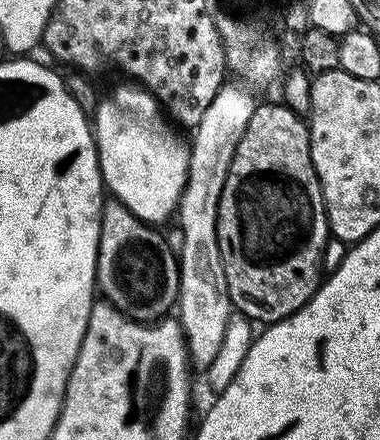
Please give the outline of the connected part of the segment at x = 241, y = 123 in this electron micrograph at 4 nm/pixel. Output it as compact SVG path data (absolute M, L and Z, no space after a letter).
M233 82L223 84L216 94L216 98L212 98L212 106L208 106L204 118L200 118L197 128L193 129L194 141L191 139L188 144L190 169L186 175L186 188L182 192L182 199L178 201L176 209L176 221L178 220L179 226L182 227L182 236L186 239L182 244L183 252L180 252L181 283L178 286L176 308L177 311L182 311L182 316L180 315L182 335L186 338L186 347L190 350L190 359L195 369L210 368L212 358L216 358L216 350L220 346L220 342L224 342L224 330L231 318L230 291L226 289L224 266L217 241L218 203L226 175L230 173L230 163L236 154L236 146L246 132L246 127L256 107L256 99L254 100L252 94L254 92L249 87L246 88L241 88L240 85L233 84Z

